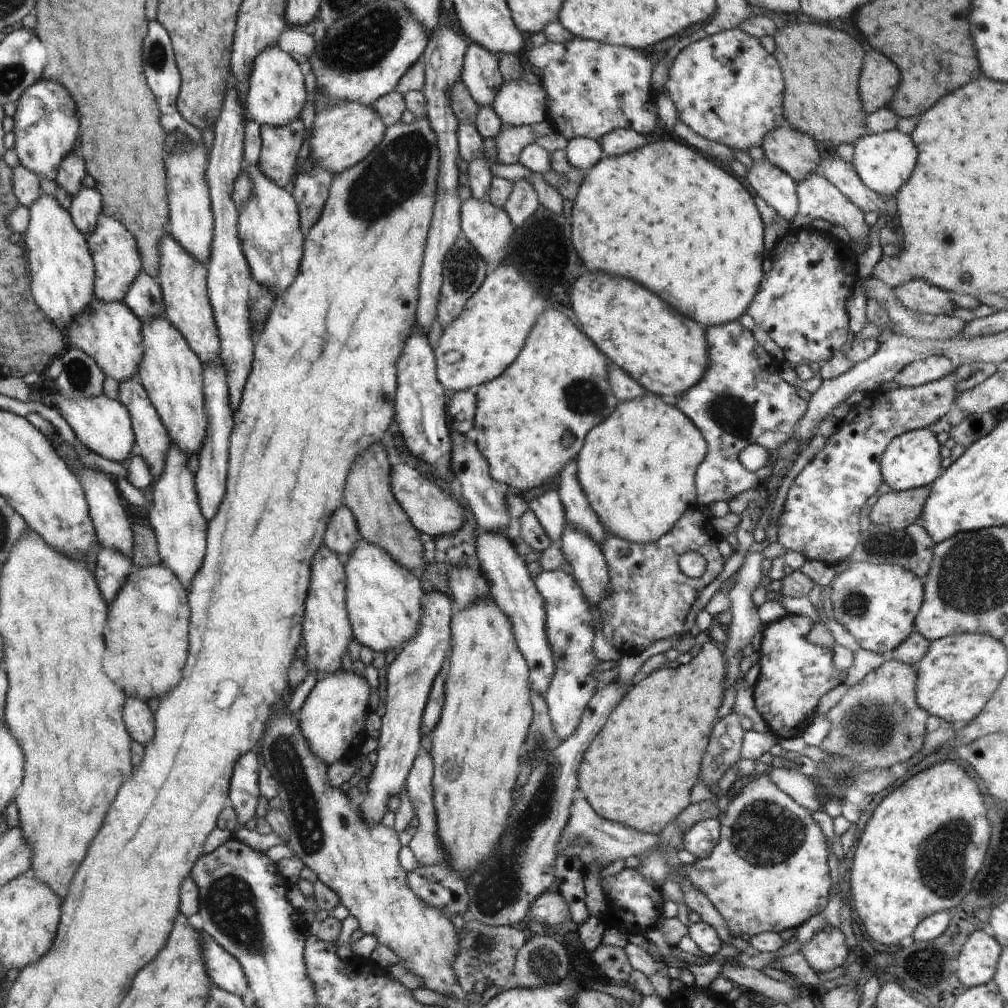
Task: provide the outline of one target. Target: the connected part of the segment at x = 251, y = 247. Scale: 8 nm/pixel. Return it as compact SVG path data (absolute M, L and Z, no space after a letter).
M258 166L248 167L246 172L253 180L253 193L239 211L237 229L241 247L253 279L274 295L282 295L296 282L301 270L306 242L302 219L291 192L273 183Z

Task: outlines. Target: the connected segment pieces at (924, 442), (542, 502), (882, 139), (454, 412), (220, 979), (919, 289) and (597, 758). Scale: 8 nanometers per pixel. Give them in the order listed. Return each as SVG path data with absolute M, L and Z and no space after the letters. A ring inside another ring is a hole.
M928 428L906 431L904 434L892 439L887 449L882 453L881 475L893 491L930 486L942 473L941 444L936 435Z
M549 491L529 502L529 509L536 515L552 543L561 546L562 533L567 525L564 505L557 491Z
M894 129L881 133L868 133L854 144L855 152L852 164L862 182L878 194L892 197L910 178L916 166L918 151L912 137Z
M474 390L458 391L449 400L447 416L449 426L466 436L472 436L475 430L475 412L477 398Z
M202 934L203 961L212 984L243 997L248 990L247 980L240 963L212 937Z
M914 279L894 290L900 302L915 313L948 315L957 308L950 293L925 280Z
M711 639L702 645L700 653L687 664L678 668L664 667L656 670L631 686L620 704L613 708L601 732L592 739L578 767L578 791L598 816L643 833L658 835L690 804L690 790L699 779L701 762L713 726L718 720L716 714L724 694L726 663L722 645ZM630 734L634 742L640 738L640 748L632 746L630 750Z

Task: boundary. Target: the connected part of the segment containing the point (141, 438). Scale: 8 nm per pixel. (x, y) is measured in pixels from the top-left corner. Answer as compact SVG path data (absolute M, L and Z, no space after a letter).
M137 378L120 383L118 395L120 395L118 401L124 403L124 406L127 406L131 414L133 430L136 434L135 452L145 460L153 476L153 482L156 482L163 474L169 449L172 446L170 432L167 430L162 418L160 418L160 414L153 406L147 389Z

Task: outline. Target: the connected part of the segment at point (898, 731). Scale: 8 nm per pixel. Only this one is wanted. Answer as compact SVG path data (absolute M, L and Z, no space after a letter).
M887 658L880 666L868 671L864 678L847 688L842 700L826 714L831 727L828 735L823 739L820 748L834 757L846 757L864 771L872 769L889 769L896 762L908 760L920 751L925 741L926 719L929 714L918 706L916 700L917 672L905 662L894 658Z

